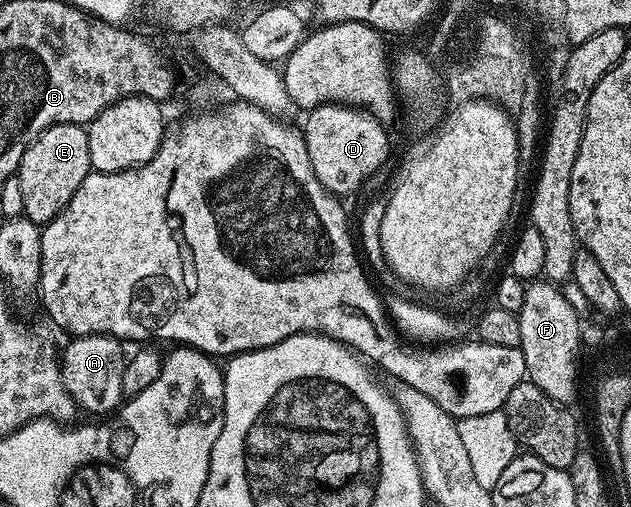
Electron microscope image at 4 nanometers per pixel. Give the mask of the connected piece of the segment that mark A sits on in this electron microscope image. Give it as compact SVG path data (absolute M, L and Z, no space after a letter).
M107 334L75 337L70 341L60 356L60 369L70 397L80 410L85 409L89 413L114 412L124 398L121 375L124 374L127 355L123 353L122 342Z

